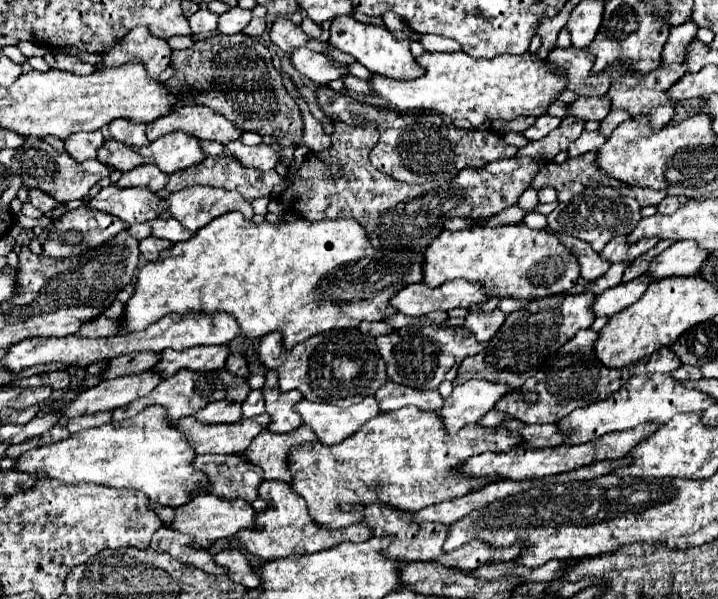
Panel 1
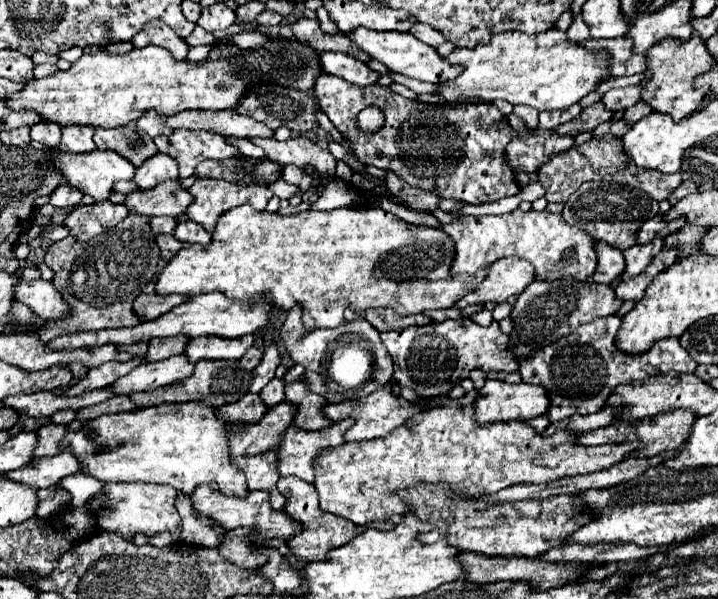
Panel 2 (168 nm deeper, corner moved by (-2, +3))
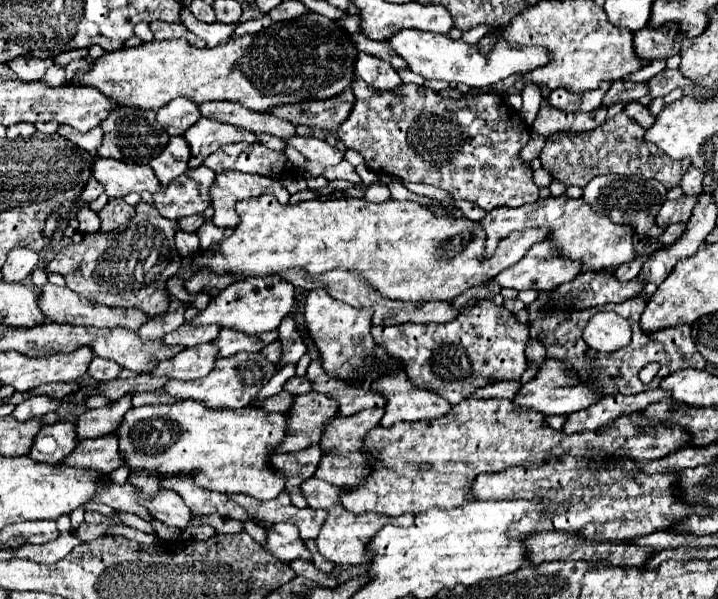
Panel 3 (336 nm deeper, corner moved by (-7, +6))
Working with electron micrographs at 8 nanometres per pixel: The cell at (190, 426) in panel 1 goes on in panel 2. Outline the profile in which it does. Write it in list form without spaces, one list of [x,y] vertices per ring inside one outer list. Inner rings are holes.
[[[284,401],[270,407],[266,417],[258,425],[236,423],[228,427],[232,455],[260,455],[278,449],[284,439],[284,431],[292,425],[296,413],[298,407]]]

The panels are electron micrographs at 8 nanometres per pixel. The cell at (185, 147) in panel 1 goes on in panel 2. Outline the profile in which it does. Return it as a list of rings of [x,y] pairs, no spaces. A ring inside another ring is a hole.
[[[176,129],[170,137],[160,137],[160,151],[172,155],[180,165],[180,179],[192,177],[198,163],[206,159],[230,159],[240,151],[226,141],[224,135],[214,131],[192,131]]]

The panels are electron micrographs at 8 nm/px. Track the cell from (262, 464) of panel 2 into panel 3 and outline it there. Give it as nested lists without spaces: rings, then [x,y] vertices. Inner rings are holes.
[[[309,446],[301,452],[289,452],[289,454],[273,454],[271,466],[279,470],[279,474],[285,476],[285,492],[291,496],[291,504],[297,508],[305,508],[307,502],[299,490],[301,482],[311,478],[323,450],[319,446]]]

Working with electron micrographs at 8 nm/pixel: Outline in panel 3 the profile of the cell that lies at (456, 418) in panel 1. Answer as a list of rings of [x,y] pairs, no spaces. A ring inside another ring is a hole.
[[[545,360],[545,364],[539,368],[537,376],[523,384],[519,388],[519,392],[515,394],[515,398],[511,400],[517,408],[529,408],[529,410],[537,410],[541,412],[543,416],[555,416],[555,414],[573,414],[577,410],[583,410],[591,404],[595,404],[599,400],[599,394],[595,394],[593,390],[589,390],[587,386],[579,384],[577,378],[573,378],[571,374],[565,374],[561,362],[555,362],[555,360]]]

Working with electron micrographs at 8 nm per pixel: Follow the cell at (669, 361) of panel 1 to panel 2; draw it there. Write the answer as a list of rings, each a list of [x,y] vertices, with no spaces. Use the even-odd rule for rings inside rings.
[[[616,315],[594,319],[586,325],[580,325],[574,333],[544,345],[544,349],[532,351],[526,359],[520,361],[520,375],[526,383],[538,383],[548,389],[550,395],[550,411],[548,417],[552,423],[572,417],[574,413],[590,415],[600,411],[614,389],[622,383],[644,381],[646,377],[678,371],[678,373],[694,373],[697,363],[688,357],[688,351],[680,345],[678,337],[670,337],[652,345],[650,351],[640,355],[628,355],[614,345],[622,319]]]

